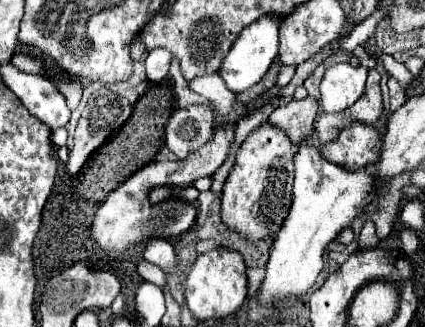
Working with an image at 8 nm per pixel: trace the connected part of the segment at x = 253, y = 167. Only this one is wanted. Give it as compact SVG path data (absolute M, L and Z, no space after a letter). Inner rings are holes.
M270 122L254 128L236 152L236 162L222 190L222 222L250 242L276 234L292 204L294 146L286 132Z

